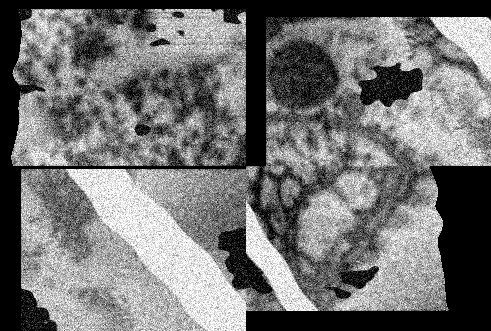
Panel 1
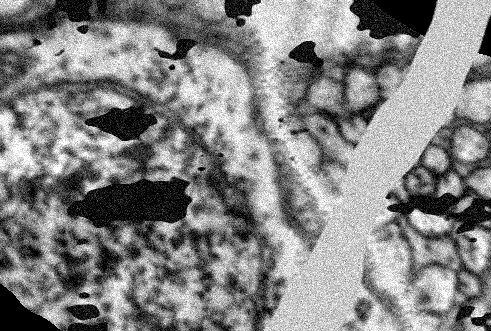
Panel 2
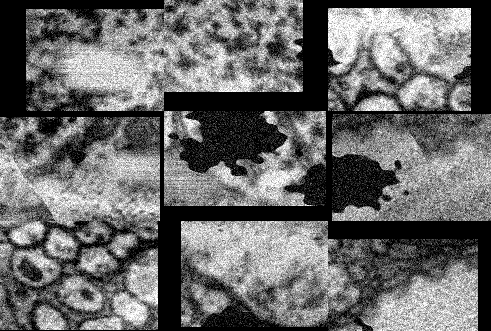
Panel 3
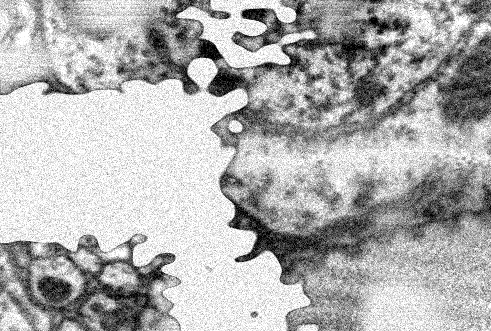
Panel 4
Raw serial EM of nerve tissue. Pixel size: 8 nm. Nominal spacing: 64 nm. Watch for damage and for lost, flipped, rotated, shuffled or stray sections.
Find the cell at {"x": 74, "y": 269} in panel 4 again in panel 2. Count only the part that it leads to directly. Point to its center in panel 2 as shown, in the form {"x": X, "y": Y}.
{"x": 484, "y": 181}

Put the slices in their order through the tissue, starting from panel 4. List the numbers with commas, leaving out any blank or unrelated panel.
4, 1, 3, 2

